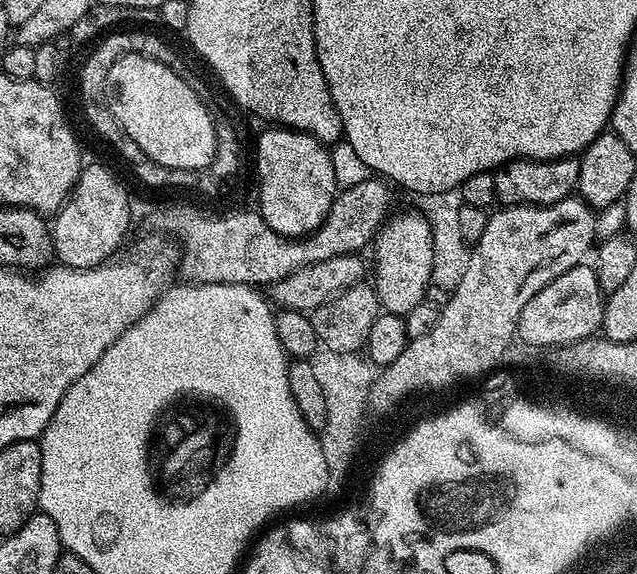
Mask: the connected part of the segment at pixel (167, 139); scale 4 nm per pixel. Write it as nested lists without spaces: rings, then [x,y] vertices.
[[[143,55],[120,57],[110,71],[108,91],[112,96],[112,108],[120,126],[127,131],[128,137],[136,141],[145,158],[170,166],[183,173],[201,172],[209,167],[214,159],[214,123],[202,98],[174,72],[173,67]]]

